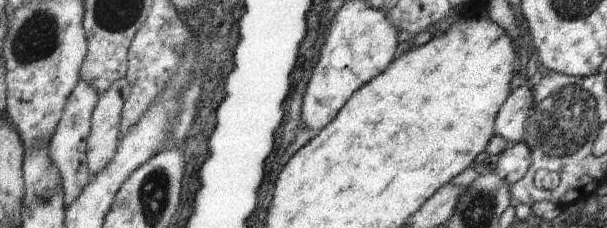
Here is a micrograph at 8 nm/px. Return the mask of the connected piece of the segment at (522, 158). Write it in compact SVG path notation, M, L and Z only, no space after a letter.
M523 142L515 143L514 146L506 148L498 155L499 158L492 167L492 171L508 185L523 178L531 164L529 149Z

